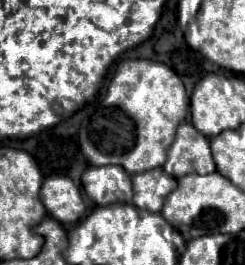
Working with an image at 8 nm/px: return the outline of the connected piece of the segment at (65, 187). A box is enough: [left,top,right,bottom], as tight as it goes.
[40,176,86,224]

